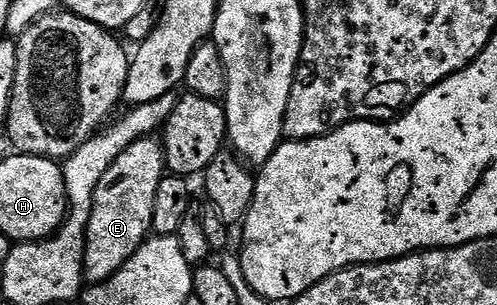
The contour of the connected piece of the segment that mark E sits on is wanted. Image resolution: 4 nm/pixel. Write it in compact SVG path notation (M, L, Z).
M147 138L132 142L132 146L112 162L104 178L100 178L86 231L87 281L99 284L112 278L112 274L146 243L154 227L156 192L167 172L163 145L157 139Z

